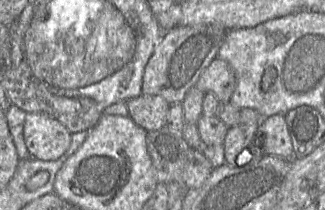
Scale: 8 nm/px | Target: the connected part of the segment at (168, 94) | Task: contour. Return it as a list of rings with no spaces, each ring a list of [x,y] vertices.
[[[217,24],[180,26],[162,34],[143,74],[142,93],[159,95],[170,105],[182,103],[202,72],[217,57],[228,30]]]

